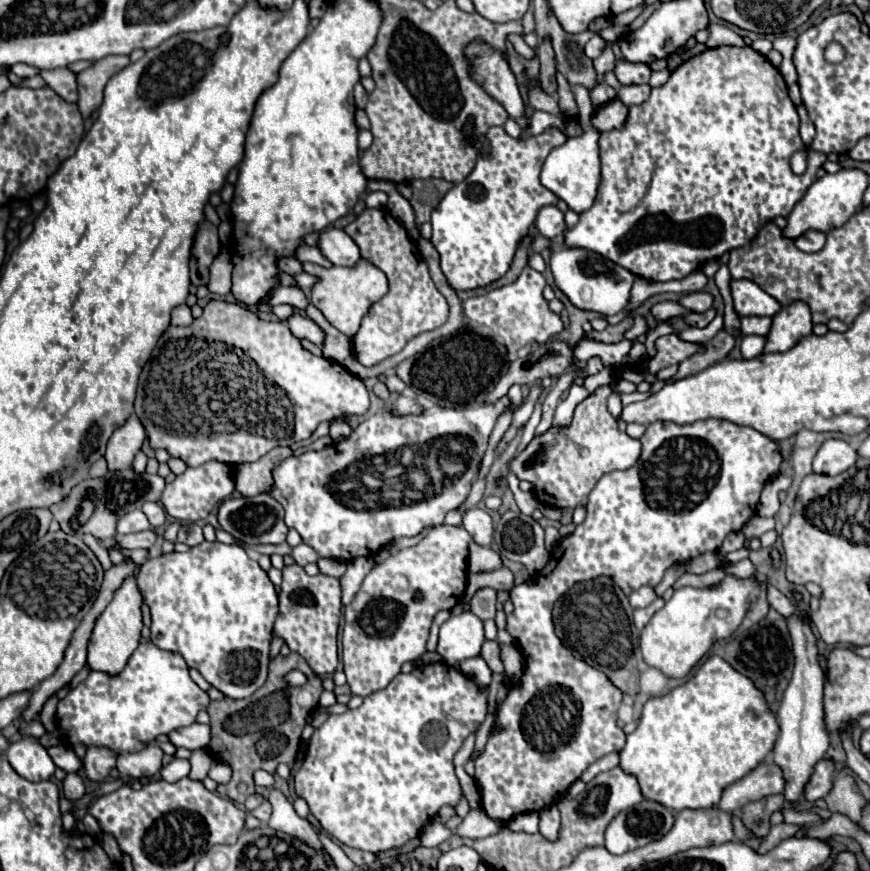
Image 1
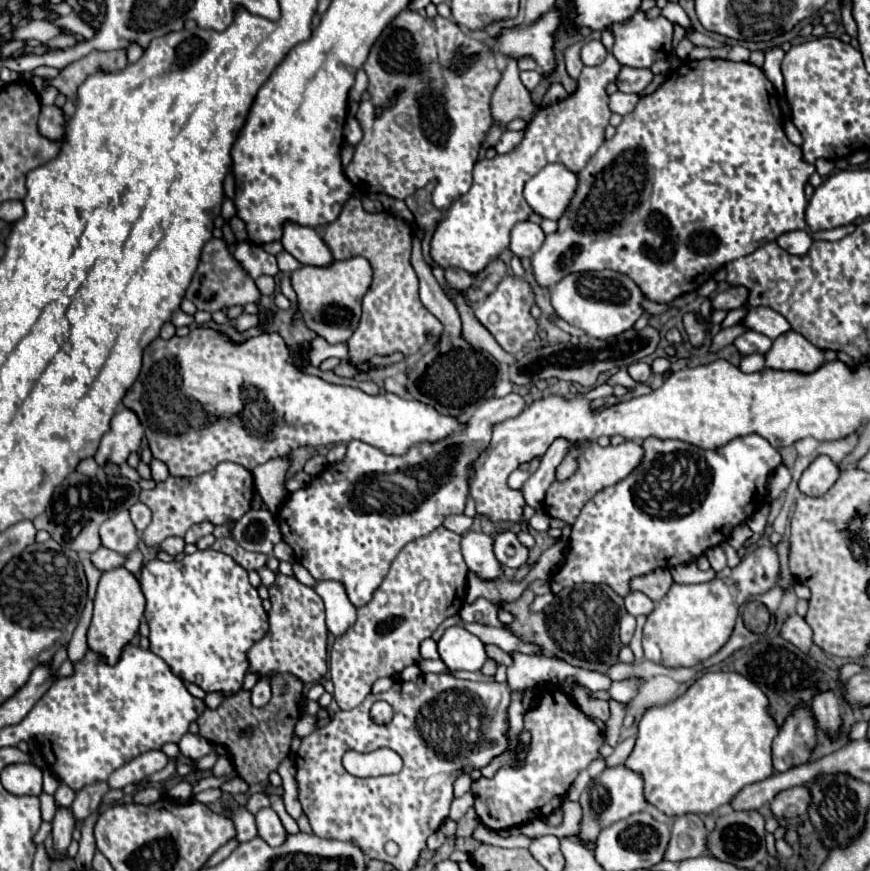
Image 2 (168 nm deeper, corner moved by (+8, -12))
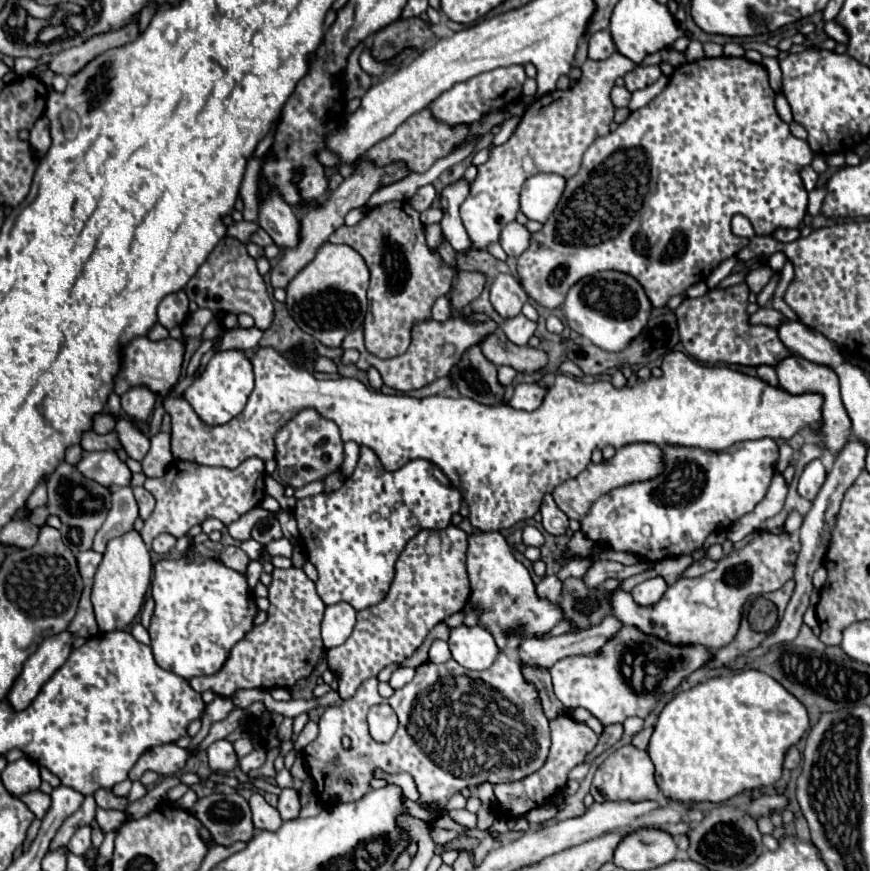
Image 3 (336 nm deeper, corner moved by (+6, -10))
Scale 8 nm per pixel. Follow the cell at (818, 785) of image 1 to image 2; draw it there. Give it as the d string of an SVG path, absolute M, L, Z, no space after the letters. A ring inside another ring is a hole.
M790 787L780 791L772 803L770 811L774 817L784 817L784 819L794 819L800 817L808 811L808 789L806 787Z

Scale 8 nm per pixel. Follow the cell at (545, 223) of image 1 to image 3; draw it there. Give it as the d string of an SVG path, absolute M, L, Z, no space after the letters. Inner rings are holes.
M512 221L502 229L500 245L508 253L508 257L518 257L530 245L530 235L532 233L524 225L520 225L518 221Z

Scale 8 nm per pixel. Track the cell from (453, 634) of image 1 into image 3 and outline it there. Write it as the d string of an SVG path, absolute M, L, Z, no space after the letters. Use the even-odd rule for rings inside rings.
M454 627L448 645L452 659L472 671L484 671L498 655L494 637L484 627Z

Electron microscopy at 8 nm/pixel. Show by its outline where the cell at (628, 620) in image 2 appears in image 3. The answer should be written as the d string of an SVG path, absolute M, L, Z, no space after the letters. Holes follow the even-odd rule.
M606 617L598 627L582 633L564 633L552 639L526 639L518 645L524 663L536 667L552 667L558 659L570 655L602 655L606 639L618 635L624 623L618 617Z

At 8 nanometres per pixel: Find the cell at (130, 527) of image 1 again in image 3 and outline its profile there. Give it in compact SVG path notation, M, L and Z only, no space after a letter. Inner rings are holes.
M120 487L112 495L112 509L96 533L92 549L102 553L106 549L106 543L118 535L126 535L126 531L134 529L134 521L138 519L138 505L132 495L132 487Z

